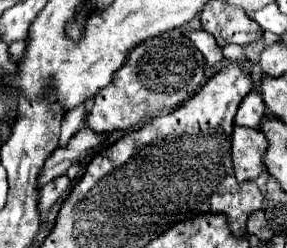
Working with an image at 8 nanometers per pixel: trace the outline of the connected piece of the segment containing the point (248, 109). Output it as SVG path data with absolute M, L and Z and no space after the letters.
M249 91L249 95L241 101L241 105L237 109L235 123L241 125L241 127L253 127L253 129L257 129L263 117L265 117L265 103L261 99L261 93Z

